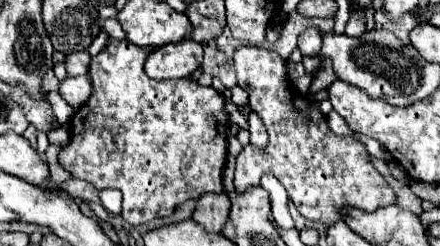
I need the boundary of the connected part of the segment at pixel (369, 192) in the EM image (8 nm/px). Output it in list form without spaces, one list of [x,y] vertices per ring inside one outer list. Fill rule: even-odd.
[[[241,46],[233,60],[237,68],[237,84],[247,90],[249,106],[261,116],[269,134],[269,144],[263,152],[251,144],[239,152],[235,192],[245,192],[245,188],[259,184],[261,174],[272,174],[285,186],[289,198],[305,218],[321,220],[327,226],[341,220],[339,212],[345,206],[375,212],[377,208],[395,202],[393,190],[367,160],[365,146],[355,138],[333,134],[327,126],[327,118],[285,82],[285,60],[281,60],[279,54],[267,48]]]

